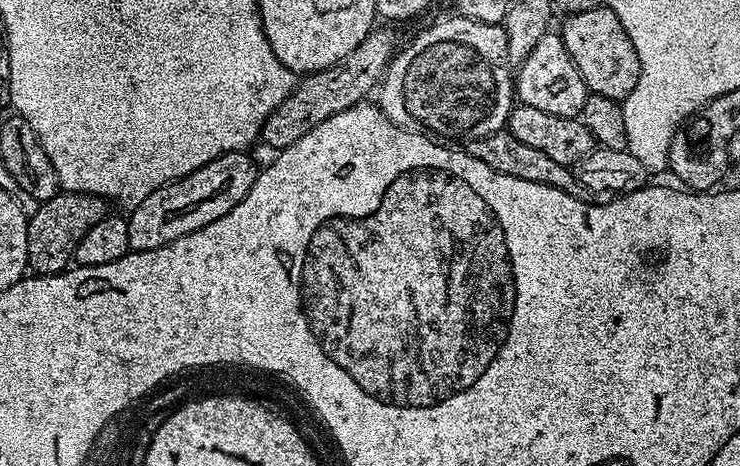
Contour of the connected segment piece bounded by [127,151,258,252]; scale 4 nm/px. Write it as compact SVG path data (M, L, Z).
M247 151L222 154L184 179L154 190L154 194L131 209L127 217L131 251L161 248L186 234L194 234L194 230L202 230L202 226L210 226L210 222L218 222L222 214L230 214L230 210L250 194L250 186L256 181L258 164L248 155Z

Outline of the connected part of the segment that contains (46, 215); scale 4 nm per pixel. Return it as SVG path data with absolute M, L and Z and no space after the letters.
M61 190L57 192L54 198L43 201L38 214L28 217L29 269L37 276L56 276L59 272L65 271L73 263L76 247L82 238L82 234L86 234L86 230L90 230L90 226L94 226L94 222L98 222L102 217L109 215L109 212L110 208L104 197L95 196L94 194Z

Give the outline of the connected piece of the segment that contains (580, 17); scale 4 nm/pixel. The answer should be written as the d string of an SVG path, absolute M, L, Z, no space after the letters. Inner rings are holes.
M601 6L585 12L573 12L565 20L568 21L562 29L564 45L574 66L578 66L578 74L582 74L582 82L589 93L623 102L630 90L638 86L640 63L634 42L630 42L630 34L626 34L626 30L622 30L622 22L618 22L618 14Z

